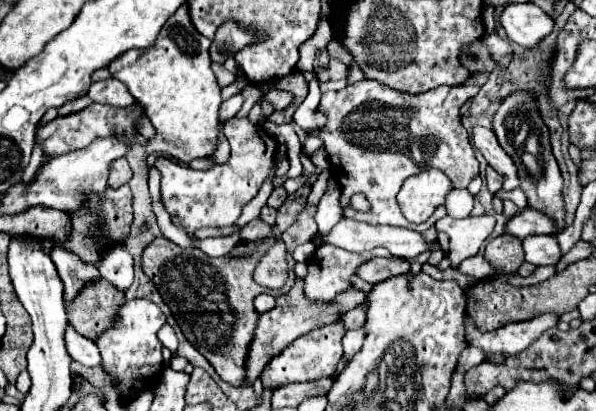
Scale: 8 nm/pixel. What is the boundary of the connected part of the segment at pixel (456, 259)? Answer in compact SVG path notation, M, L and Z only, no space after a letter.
M451 216L441 218L437 224L439 232L445 232L449 236L449 254L451 268L459 268L459 264L465 258L471 258L479 252L479 246L485 242L485 238L493 232L495 218L493 216L469 216L463 220L455 220Z

